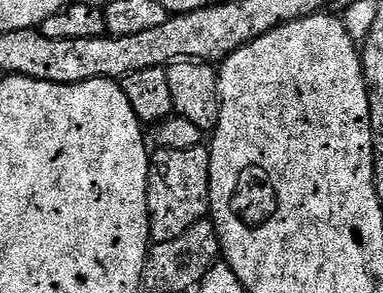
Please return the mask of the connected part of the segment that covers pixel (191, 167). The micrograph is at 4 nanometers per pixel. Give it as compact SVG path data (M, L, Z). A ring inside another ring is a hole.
M158 147L149 166L149 230L156 243L171 242L210 215L211 166L209 148L171 150Z

